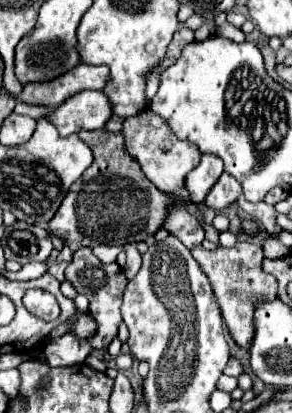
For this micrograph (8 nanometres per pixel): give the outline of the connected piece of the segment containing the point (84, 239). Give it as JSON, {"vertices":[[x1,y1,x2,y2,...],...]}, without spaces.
{"vertices":[[107,130,79,132,81,140,93,150,93,164,83,172,83,176,71,186,57,214,49,222,49,232,65,240,65,244,75,252,83,246,119,244,149,240,163,224,167,216,169,196,159,192,147,176,143,176,139,164,123,150,123,136,111,134]]}

